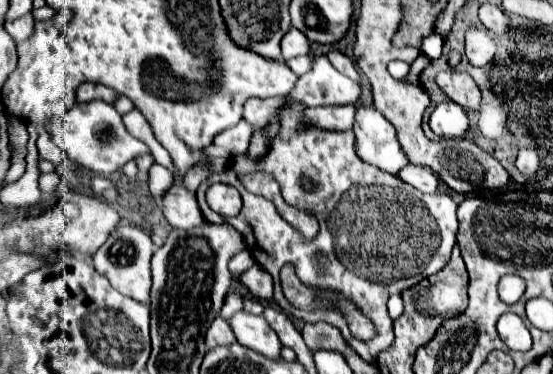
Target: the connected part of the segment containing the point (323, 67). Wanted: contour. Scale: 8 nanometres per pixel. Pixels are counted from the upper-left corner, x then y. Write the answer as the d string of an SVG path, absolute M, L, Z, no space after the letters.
M325 56L315 58L311 72L303 74L297 86L287 94L289 102L303 102L307 106L355 106L359 98L359 84L337 72Z

